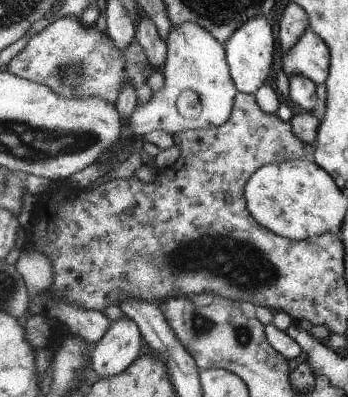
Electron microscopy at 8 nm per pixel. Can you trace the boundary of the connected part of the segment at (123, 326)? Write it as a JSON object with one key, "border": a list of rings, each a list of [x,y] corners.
{"border":[[[124,315],[119,320],[110,321],[108,331],[93,347],[92,365],[98,373],[97,378],[122,373],[144,349],[142,335],[134,319]]]}

